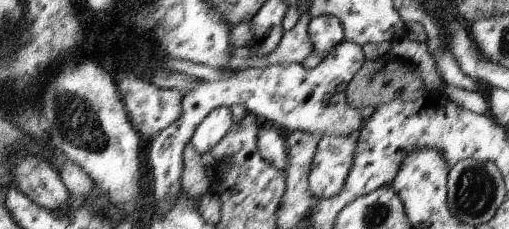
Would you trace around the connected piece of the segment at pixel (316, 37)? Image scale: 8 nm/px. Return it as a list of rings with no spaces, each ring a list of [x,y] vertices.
[[[334,16],[311,18],[307,32],[315,55],[326,55],[345,40],[343,25]]]

